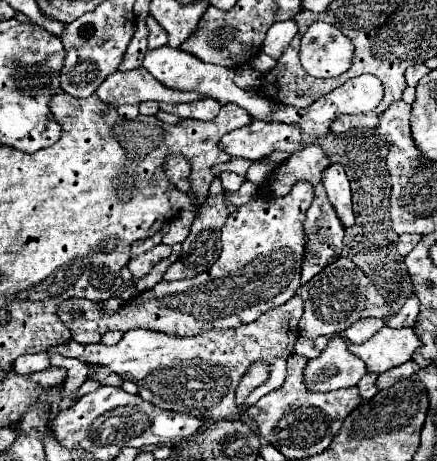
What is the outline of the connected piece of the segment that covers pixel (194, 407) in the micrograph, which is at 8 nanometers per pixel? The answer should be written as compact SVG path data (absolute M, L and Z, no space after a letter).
M295 296L285 304L259 316L255 322L243 324L233 330L209 330L195 338L171 338L167 334L155 334L153 330L129 330L115 346L81 346L69 340L65 344L51 346L47 354L71 356L85 364L105 366L111 372L119 374L123 380L143 382L137 384L141 398L149 400L159 408L187 412L197 418L205 416L211 420L219 420L239 414L239 408L235 404L235 388L253 362L263 360L271 364L271 378L267 380L267 384L255 390L255 402L283 384L285 362L293 354L293 346L299 338L297 322L301 314L303 300Z

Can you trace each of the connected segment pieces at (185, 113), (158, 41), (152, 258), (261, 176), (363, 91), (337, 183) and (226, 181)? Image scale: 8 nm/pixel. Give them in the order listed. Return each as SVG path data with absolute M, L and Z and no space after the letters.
M205 98L191 104L161 104L163 112L177 114L181 118L193 118L193 120L211 120L219 114L221 104L213 98Z
M147 16L147 30L149 30L149 48L161 48L167 44L167 32L153 20Z
M157 244L153 250L139 254L139 256L131 256L127 268L133 272L133 280L139 280L141 276L145 276L157 262L161 262L163 258L167 258L171 254L171 248L165 244Z
M253 162L247 170L247 180L259 186L259 182L267 182L267 174L271 174L275 164L263 164L263 162Z
M359 76L353 80L347 80L345 84L341 84L339 88L335 88L331 94L325 94L323 98L319 98L317 102L313 102L309 108L293 108L287 104L279 104L273 102L275 112L267 118L269 122L285 122L285 124L299 124L303 132L311 134L311 136L325 136L329 134L329 126L331 122L341 116L341 114L363 114L373 110L383 98L383 86L379 82L379 78L375 76Z
M331 164L323 172L323 184L325 184L329 200L331 200L333 208L337 210L337 216L341 218L343 226L345 228L353 226L355 216L353 216L353 208L351 208L351 188L349 188L349 180L347 180L343 166Z
M223 172L219 178L221 178L223 188L225 188L227 192L237 192L237 190L241 188L241 184L245 182L245 178L239 176L239 174L235 174L235 172Z

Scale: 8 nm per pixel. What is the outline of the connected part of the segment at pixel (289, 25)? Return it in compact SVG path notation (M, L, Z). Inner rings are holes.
M293 18L283 20L283 22L275 22L267 32L262 51L277 60L285 52L285 48L289 46L289 42L295 38L295 34L297 34L297 22Z

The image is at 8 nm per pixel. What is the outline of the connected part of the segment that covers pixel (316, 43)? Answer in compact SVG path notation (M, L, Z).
M315 22L301 38L301 64L315 78L335 78L351 68L351 40L327 22Z

